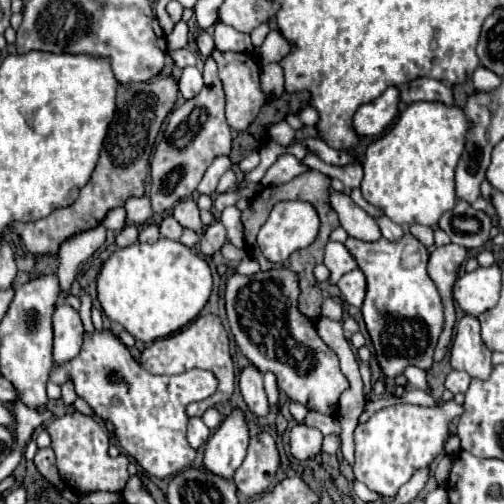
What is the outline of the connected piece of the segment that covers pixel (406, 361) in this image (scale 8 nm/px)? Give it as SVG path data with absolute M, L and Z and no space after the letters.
M408 231L400 241L382 237L380 241L366 243L348 237L344 245L354 255L368 281L362 315L384 381L394 381L410 365L430 371L434 365L432 355L444 327L444 311L436 285L426 273L428 249Z

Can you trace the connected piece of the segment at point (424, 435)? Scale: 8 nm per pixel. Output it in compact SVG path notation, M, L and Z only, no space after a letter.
M454 399L444 405L436 405L432 409L398 403L376 411L366 423L360 423L354 431L356 479L384 499L396 497L398 489L404 483L408 483L408 479L418 469L430 467L432 461L444 451L444 443L450 437L448 425L454 417L460 415L462 415L462 405L458 405Z

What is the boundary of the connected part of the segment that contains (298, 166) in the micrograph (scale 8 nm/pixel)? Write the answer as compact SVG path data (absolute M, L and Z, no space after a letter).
M286 153L286 155L280 155L276 159L276 163L266 171L266 175L262 177L260 183L264 187L268 187L268 185L280 185L280 183L286 183L292 177L304 173L304 171L308 171L308 167L304 167L294 155Z

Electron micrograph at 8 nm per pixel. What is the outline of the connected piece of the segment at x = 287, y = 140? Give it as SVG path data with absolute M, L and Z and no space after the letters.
M280 121L280 123L276 123L276 125L272 125L272 127L270 127L268 135L270 135L270 139L272 139L274 143L288 147L288 145L292 145L292 143L294 143L296 131L294 131L286 121Z

